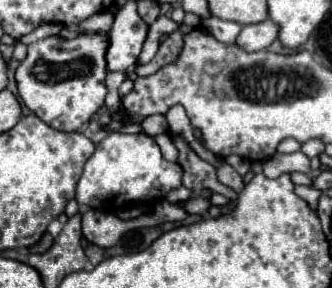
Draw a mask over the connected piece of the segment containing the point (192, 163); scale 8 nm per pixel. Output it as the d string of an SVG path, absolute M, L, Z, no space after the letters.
M170 135L170 137L176 145L176 149L180 151L178 163L184 167L184 179L182 181L188 189L194 189L196 193L200 193L204 189L212 189L214 193L220 193L228 199L236 199L236 193L216 179L216 167L212 167L210 163L200 159L194 153L194 149L184 141L184 137L180 137L180 135Z

